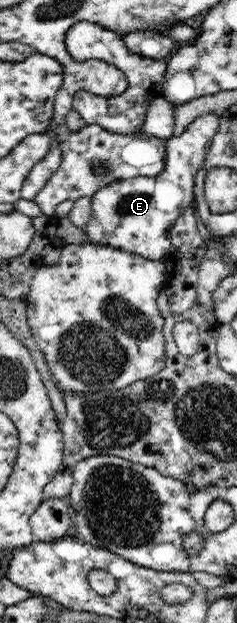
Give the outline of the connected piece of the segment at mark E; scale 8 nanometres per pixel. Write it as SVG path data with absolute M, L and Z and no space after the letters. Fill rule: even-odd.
M207 113L198 116L187 128L180 130L175 137L164 139L166 146L166 163L164 169L154 177L134 176L128 179L117 179L106 184L103 188L97 188L91 197L91 213L89 224L82 228L84 244L92 244L93 247L110 247L120 249L133 255L141 256L151 261L162 261L170 253L171 232L177 218L181 216L184 208L193 206L195 200L194 178L196 172L202 167L209 150L210 142L217 134L220 125L220 115Z

